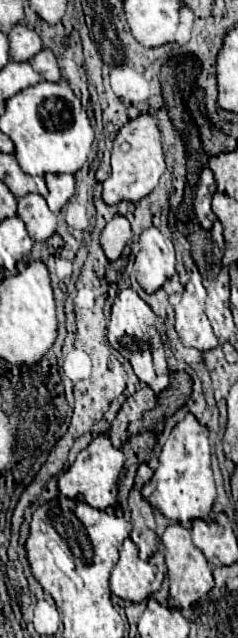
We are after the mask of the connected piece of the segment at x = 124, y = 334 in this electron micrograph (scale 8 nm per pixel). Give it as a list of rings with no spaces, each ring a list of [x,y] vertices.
[[[132,288],[122,290],[112,305],[110,324],[108,324],[108,342],[132,364],[138,380],[148,384],[156,394],[160,394],[164,388],[168,388],[170,370],[164,356],[164,344],[154,326],[154,320],[156,314],[152,312],[152,308]]]

